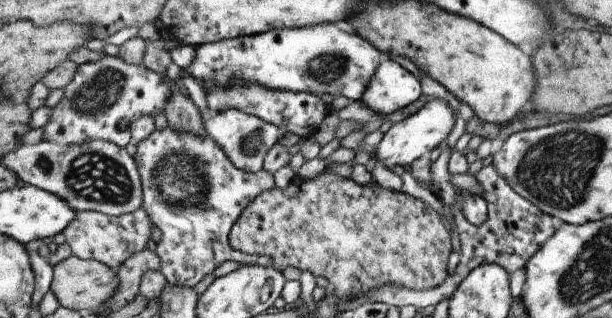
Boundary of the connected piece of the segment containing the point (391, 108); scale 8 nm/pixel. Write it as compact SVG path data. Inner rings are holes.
M384 57L369 79L361 101L377 116L385 117L421 98L419 80L399 63Z

